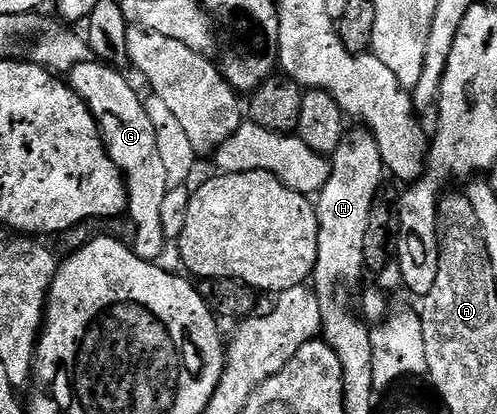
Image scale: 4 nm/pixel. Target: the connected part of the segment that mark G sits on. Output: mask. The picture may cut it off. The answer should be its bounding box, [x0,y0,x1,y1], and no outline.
[69,61,169,263]

